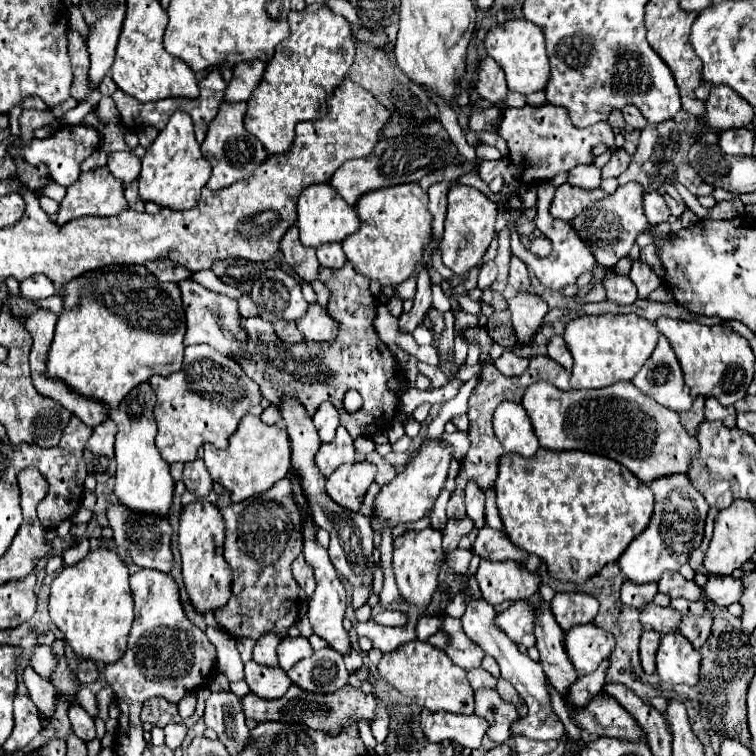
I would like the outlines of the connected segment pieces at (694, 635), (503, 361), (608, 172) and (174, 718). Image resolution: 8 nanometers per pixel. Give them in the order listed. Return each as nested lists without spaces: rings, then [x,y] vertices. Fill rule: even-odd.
[[[705,612],[703,616],[685,616],[679,624],[679,632],[693,644],[695,650],[699,650],[711,634],[711,616],[709,616],[709,612]]]
[[[507,350],[495,360],[495,366],[499,368],[499,372],[503,376],[521,376],[527,370],[527,364],[529,364],[529,360],[519,358],[517,354],[507,352]]]
[[[619,148],[617,152],[611,154],[611,160],[603,166],[603,178],[617,178],[627,170],[629,162],[631,162],[631,156],[623,148]]]
[[[151,698],[143,704],[141,720],[151,726],[165,728],[167,724],[181,722],[181,716],[177,714],[177,704],[165,702],[165,698]]]

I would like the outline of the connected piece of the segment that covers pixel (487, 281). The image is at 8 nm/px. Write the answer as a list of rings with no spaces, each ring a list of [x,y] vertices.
[[[485,262],[481,272],[479,272],[479,282],[477,282],[477,288],[479,290],[487,290],[497,278],[497,266],[495,262]]]

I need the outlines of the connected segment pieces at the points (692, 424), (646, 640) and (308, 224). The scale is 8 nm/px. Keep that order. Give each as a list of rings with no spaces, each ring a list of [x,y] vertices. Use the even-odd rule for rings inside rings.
[[[695,398],[691,410],[687,410],[685,414],[679,414],[681,424],[685,426],[689,436],[695,436],[697,434],[697,426],[705,420],[705,416],[703,416],[703,402],[705,402],[705,398]]]
[[[645,630],[641,636],[641,646],[639,646],[639,654],[641,654],[641,664],[645,674],[653,674],[655,672],[655,654],[661,642],[661,634],[657,634],[655,630]]]
[[[313,184],[307,186],[297,204],[297,228],[299,228],[299,240],[303,246],[317,248],[321,244],[329,242],[343,242],[349,234],[353,234],[359,228],[359,218],[353,206],[349,206],[335,188],[329,184]]]

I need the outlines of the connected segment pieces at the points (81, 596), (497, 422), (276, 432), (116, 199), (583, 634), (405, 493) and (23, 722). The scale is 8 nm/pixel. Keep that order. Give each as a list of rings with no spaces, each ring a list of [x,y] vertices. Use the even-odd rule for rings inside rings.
[[[99,548],[81,562],[63,568],[51,584],[49,616],[77,656],[103,664],[113,664],[121,658],[135,612],[129,590],[129,570],[117,552]]]
[[[501,402],[497,406],[495,416],[493,416],[493,430],[495,430],[497,438],[499,438],[499,442],[503,444],[505,452],[531,458],[539,450],[539,440],[533,434],[533,426],[529,422],[529,416],[525,414],[525,408],[521,404],[517,404],[517,402]]]
[[[247,414],[241,418],[233,438],[229,438],[229,446],[225,450],[217,450],[213,444],[205,444],[205,466],[213,478],[231,494],[231,502],[243,502],[245,498],[257,496],[269,490],[279,478],[287,478],[291,446],[289,436],[279,426],[263,424],[259,418]]]
[[[107,166],[83,172],[79,180],[67,188],[67,196],[63,198],[57,212],[57,226],[81,216],[117,216],[127,208],[127,200],[123,196],[123,182],[117,180]]]
[[[581,624],[565,632],[565,648],[577,674],[593,672],[615,650],[615,638],[595,624]]]
[[[431,440],[421,444],[421,452],[419,456],[415,456],[405,468],[403,472],[399,472],[387,486],[381,488],[381,492],[375,498],[373,504],[373,512],[369,514],[371,526],[377,534],[383,534],[385,528],[395,528],[401,524],[411,524],[417,522],[425,516],[431,514],[433,510],[433,502],[439,496],[445,478],[447,478],[447,468],[449,468],[449,460],[451,460],[451,448],[449,444],[441,442],[441,440]]]
[[[17,696],[15,698],[15,728],[11,736],[7,738],[3,750],[17,752],[25,748],[41,730],[43,730],[41,716],[33,700],[29,696]]]

